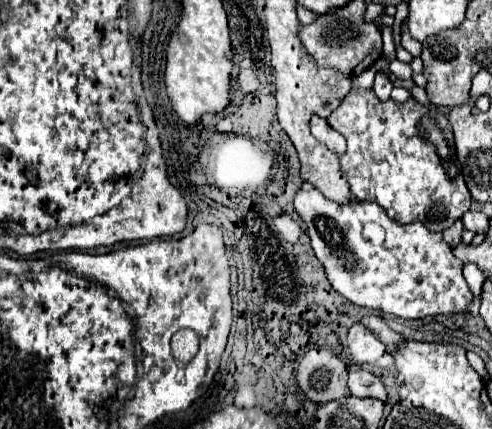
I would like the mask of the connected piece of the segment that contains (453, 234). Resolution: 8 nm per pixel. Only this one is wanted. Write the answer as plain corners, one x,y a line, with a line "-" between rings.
456,220
448,230
444,230
444,242
446,242
446,244
450,244
450,246
460,244
460,242
462,242
462,230
464,230
462,222
460,222
460,220

